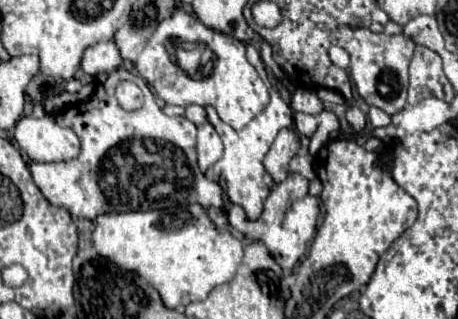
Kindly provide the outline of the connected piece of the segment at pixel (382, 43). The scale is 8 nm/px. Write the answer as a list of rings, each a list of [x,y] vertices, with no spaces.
[[[338,27],[332,31],[332,43],[344,47],[350,53],[350,77],[360,93],[360,97],[370,107],[378,107],[388,115],[394,115],[406,107],[408,95],[408,65],[414,53],[412,39],[404,35],[384,35],[372,33],[370,29],[350,29]]]

